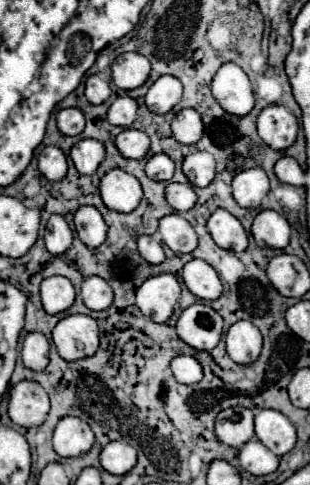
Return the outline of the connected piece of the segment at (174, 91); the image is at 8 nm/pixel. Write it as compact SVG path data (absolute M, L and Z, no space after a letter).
M174 76L158 78L146 92L146 106L154 114L170 112L182 98L182 84Z

